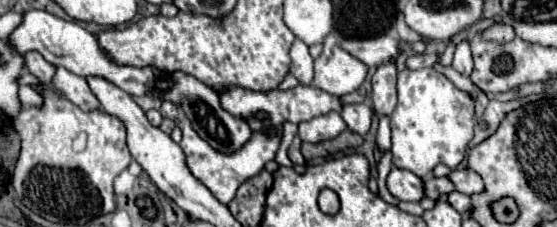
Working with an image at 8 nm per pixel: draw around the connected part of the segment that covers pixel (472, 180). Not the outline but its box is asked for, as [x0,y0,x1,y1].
[448,169,484,195]

